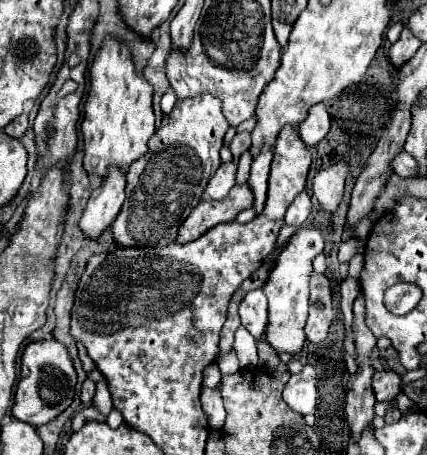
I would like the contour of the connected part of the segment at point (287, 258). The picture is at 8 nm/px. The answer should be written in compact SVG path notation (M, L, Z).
M305 227L299 229L283 247L277 257L275 267L269 273L269 279L263 285L263 291L269 299L269 325L265 329L267 343L277 353L299 353L305 343L305 321L309 311L309 279L313 273L311 259L325 249L325 239L321 227Z

